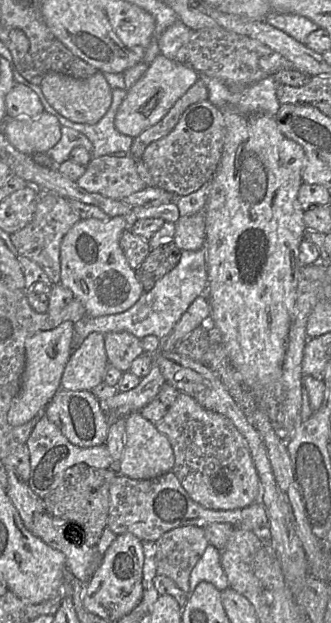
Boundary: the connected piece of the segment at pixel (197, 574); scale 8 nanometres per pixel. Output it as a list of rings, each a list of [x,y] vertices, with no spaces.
[[[211,544],[206,547],[191,571],[187,595],[190,596],[198,583],[202,581],[211,583],[220,592],[229,587],[227,576],[221,565],[221,552]]]

